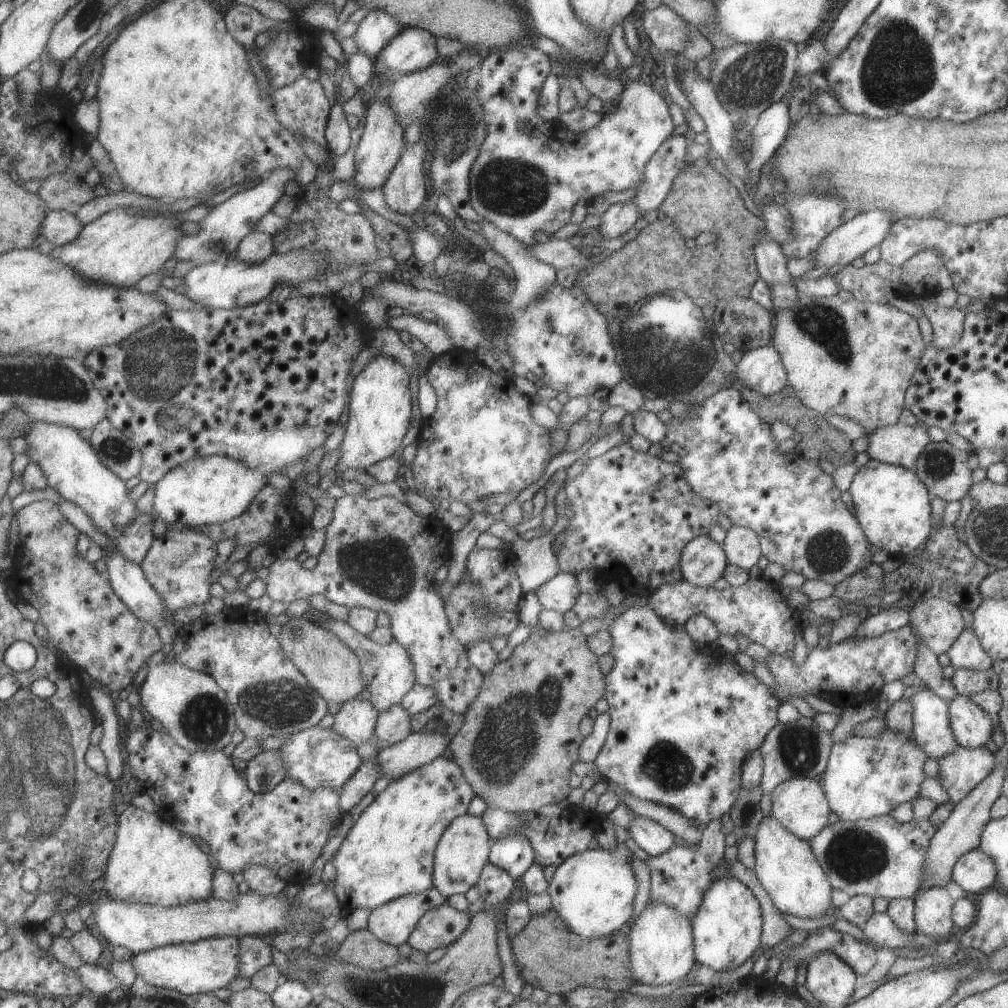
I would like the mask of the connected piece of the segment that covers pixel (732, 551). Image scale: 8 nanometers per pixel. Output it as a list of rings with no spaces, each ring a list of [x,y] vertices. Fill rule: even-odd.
[[[732,524],[721,545],[727,562],[744,571],[748,571],[762,555],[757,535],[749,527]]]

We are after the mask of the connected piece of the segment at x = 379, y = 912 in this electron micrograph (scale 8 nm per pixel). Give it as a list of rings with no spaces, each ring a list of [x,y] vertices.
[[[435,885],[425,892],[397,897],[370,914],[369,929],[378,939],[399,947],[408,942],[427,912],[447,901]]]

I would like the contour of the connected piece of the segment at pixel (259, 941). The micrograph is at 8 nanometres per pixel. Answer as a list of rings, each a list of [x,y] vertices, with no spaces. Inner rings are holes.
[[[249,935],[244,936],[240,941],[242,960],[240,977],[252,978],[256,972],[273,962],[273,948],[269,940]]]

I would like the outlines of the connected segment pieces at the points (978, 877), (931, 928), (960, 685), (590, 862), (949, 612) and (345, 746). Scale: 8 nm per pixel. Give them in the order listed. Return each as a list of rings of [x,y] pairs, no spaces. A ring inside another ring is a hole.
[[[979,846],[964,852],[954,862],[950,880],[953,880],[968,897],[993,886],[996,876],[996,866],[993,859],[985,854]]]
[[[930,886],[914,895],[916,930],[930,937],[950,936],[954,924],[951,909],[954,900],[945,887]]]
[[[953,667],[953,674],[949,679],[956,694],[968,697],[976,692],[997,691],[997,673],[989,667],[984,671],[970,671],[961,667]]]
[[[617,844],[616,849],[604,849],[597,847],[585,849],[574,854],[557,867],[553,880],[550,882],[548,894],[550,895],[553,909],[559,911],[563,920],[580,936],[586,939],[594,939],[607,936],[619,930],[631,914],[633,914],[633,896],[637,892],[637,884],[631,872],[631,854],[624,844]]]
[[[931,597],[914,604],[908,612],[908,622],[915,627],[916,634],[922,640],[922,643],[938,655],[946,653],[964,629],[960,611],[961,609],[952,602]]]
[[[318,725],[291,735],[281,750],[284,752],[284,759],[290,764],[289,777],[300,780],[313,790],[319,787],[343,787],[363,764],[357,745],[352,740],[341,736],[332,728],[324,729]]]

